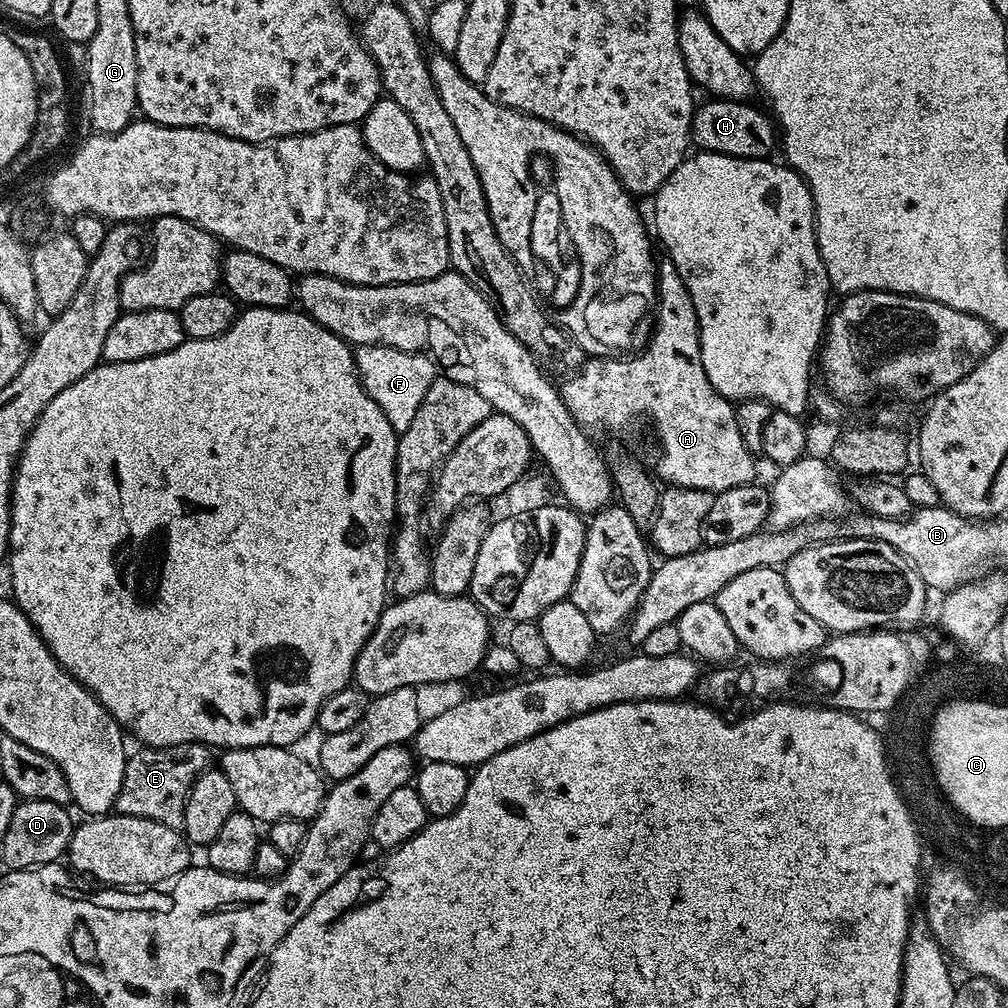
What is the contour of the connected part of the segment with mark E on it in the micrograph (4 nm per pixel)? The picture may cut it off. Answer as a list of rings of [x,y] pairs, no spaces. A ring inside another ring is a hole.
[[[179,744],[173,748],[144,746],[139,750],[141,752],[128,756],[128,765],[122,778],[122,790],[118,790],[115,811],[122,816],[150,818],[154,822],[162,822],[162,826],[183,829],[188,792],[197,776],[213,767],[213,753],[207,744]]]

